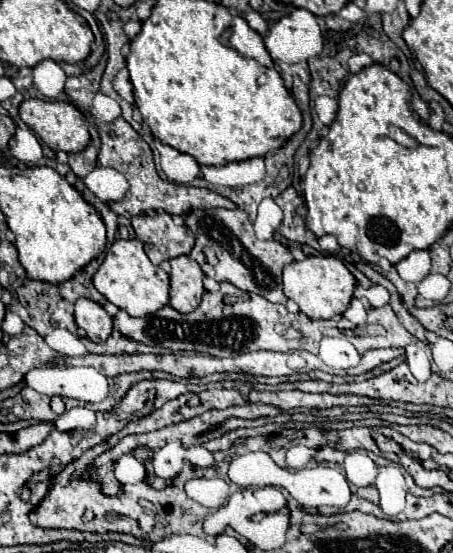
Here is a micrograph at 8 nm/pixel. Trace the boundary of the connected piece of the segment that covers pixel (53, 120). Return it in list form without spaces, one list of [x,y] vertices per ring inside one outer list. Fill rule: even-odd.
[[[28,98],[20,104],[20,118],[28,124],[28,128],[42,140],[46,142],[54,152],[64,150],[68,154],[76,154],[82,152],[88,142],[90,142],[90,134],[86,126],[86,120],[82,116],[82,112],[70,104],[70,102],[54,102],[54,100],[38,100],[38,98]]]

